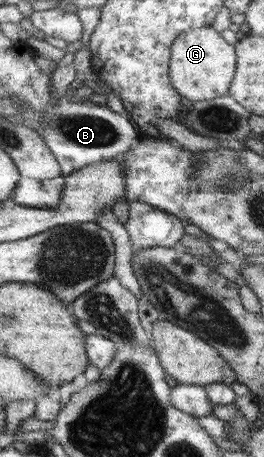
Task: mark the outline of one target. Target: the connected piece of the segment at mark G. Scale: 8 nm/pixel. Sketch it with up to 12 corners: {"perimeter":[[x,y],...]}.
{"perimeter":[[211,26],[184,32],[171,79],[197,102],[230,93],[236,46]]}

